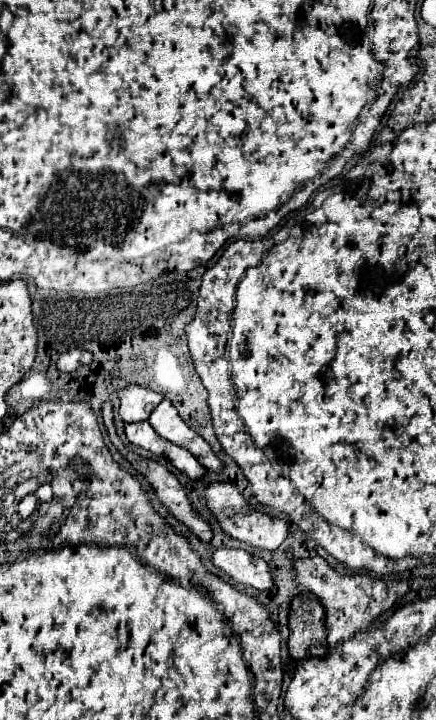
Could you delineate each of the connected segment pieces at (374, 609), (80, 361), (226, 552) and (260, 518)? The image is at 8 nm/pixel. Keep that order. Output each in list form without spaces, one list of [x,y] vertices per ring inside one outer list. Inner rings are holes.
[[[292,553],[287,554],[290,560],[290,568],[296,574],[300,594],[312,592],[318,602],[324,606],[326,614],[326,642],[328,648],[336,648],[338,642],[344,642],[358,634],[358,630],[368,630],[378,616],[382,616],[386,610],[390,610],[400,596],[408,590],[404,582],[384,582],[378,578],[372,578],[370,574],[352,574],[352,576],[342,576],[338,574],[336,582],[336,572],[326,564],[326,561],[320,556],[314,556],[307,559],[297,559]],[[386,586],[388,586],[388,598],[386,598]]]
[[[68,350],[60,356],[58,360],[58,370],[60,372],[76,372],[76,368],[91,363],[93,356],[86,350]]]
[[[218,548],[212,554],[212,564],[220,568],[226,576],[234,578],[238,584],[252,586],[260,592],[270,590],[272,576],[270,568],[262,558],[256,558],[238,548]]]
[[[212,482],[212,484],[208,484],[208,488],[202,492],[202,498],[204,498],[206,508],[216,516],[220,528],[222,528],[228,536],[232,536],[232,538],[236,538],[236,540],[240,540],[240,542],[246,542],[246,544],[250,544],[250,546],[256,546],[256,548],[270,550],[270,552],[272,552],[272,550],[276,550],[276,548],[284,542],[284,538],[286,538],[286,534],[288,534],[288,524],[286,524],[284,520],[272,518],[272,516],[268,516],[268,514],[262,514],[262,512],[254,510],[254,508],[244,500],[244,496],[238,492],[238,488],[234,488],[232,484]]]

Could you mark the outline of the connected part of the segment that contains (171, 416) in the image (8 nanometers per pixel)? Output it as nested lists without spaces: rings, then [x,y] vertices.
[[[164,398],[154,408],[148,422],[156,430],[158,436],[162,436],[164,440],[188,450],[206,470],[222,472],[222,462],[218,460],[218,456],[212,452],[212,448],[206,444],[204,438],[194,434],[186,426],[186,422],[182,422],[182,418],[178,418],[178,412],[174,410],[174,406],[170,404],[168,398]]]

